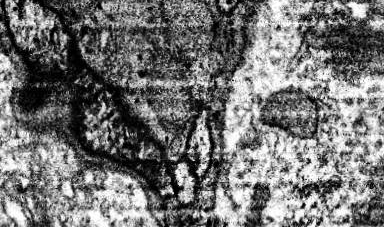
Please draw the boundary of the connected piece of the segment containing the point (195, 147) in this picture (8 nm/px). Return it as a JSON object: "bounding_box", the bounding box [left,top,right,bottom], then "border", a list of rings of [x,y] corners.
{"bounding_box":[186,109,212,181],"border":[[[200,109],[194,131],[188,141],[186,159],[192,165],[192,171],[198,181],[204,179],[208,167],[210,167],[210,155],[212,155],[212,141],[210,141],[210,129],[208,129],[208,109]]]}

